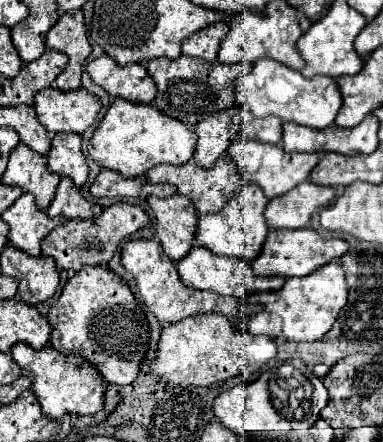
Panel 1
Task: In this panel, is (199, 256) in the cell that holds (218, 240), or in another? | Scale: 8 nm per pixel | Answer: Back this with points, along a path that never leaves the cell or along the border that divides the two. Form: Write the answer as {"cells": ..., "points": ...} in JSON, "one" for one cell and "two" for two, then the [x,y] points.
{"cells":"two","points":[[194,245],[207,247],[218,255],[243,259],[246,263],[250,264]]}

